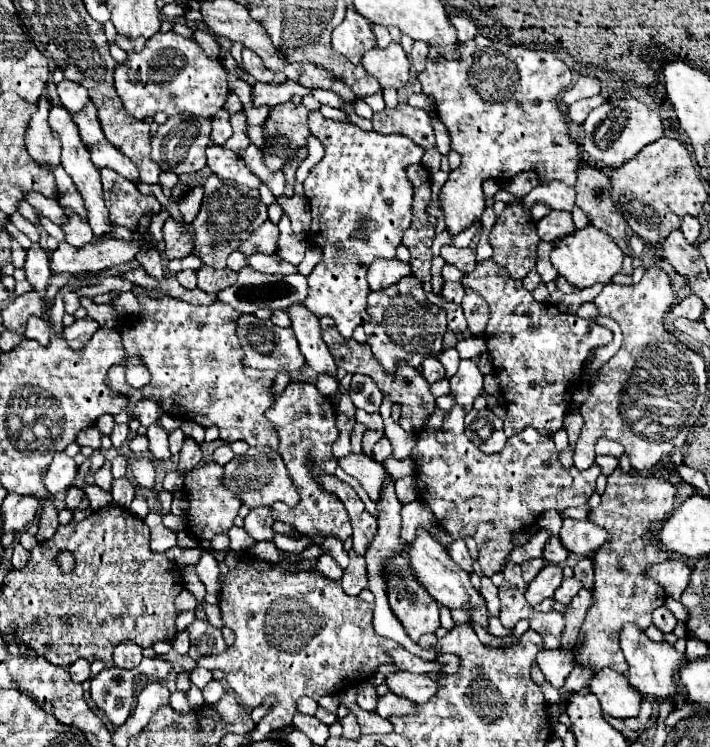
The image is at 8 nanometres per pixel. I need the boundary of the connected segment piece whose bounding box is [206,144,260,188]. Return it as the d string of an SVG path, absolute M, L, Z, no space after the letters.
M212 144L206 148L206 158L208 158L208 168L224 182L232 182L248 186L248 188L258 188L260 180L250 172L246 162L240 158L238 152L222 148Z

